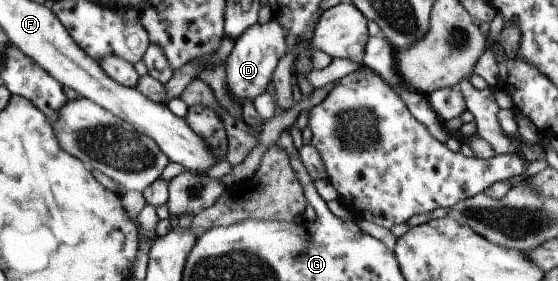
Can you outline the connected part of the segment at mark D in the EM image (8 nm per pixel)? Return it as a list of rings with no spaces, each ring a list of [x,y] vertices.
[[[270,19],[263,24],[252,25],[239,39],[237,45],[227,58],[227,83],[231,89],[231,95],[237,105],[243,105],[245,101],[254,102],[256,97],[263,95],[273,79],[273,73],[277,69],[277,63],[289,52],[287,49],[289,29],[281,25],[281,21]]]

